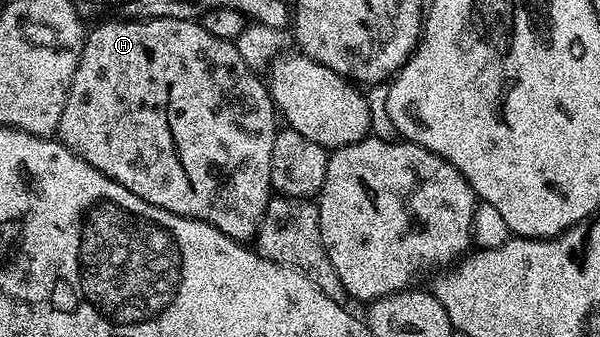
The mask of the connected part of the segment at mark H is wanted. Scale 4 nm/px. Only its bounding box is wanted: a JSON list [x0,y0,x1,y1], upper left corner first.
[56,17,276,241]

